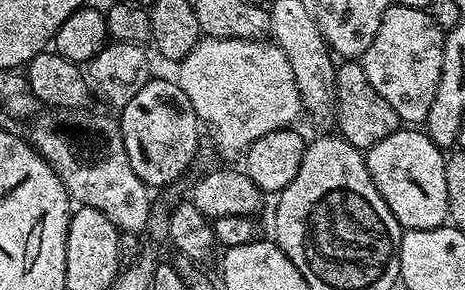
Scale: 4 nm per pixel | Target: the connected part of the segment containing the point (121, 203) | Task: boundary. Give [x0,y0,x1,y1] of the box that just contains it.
[27,108,150,232]

